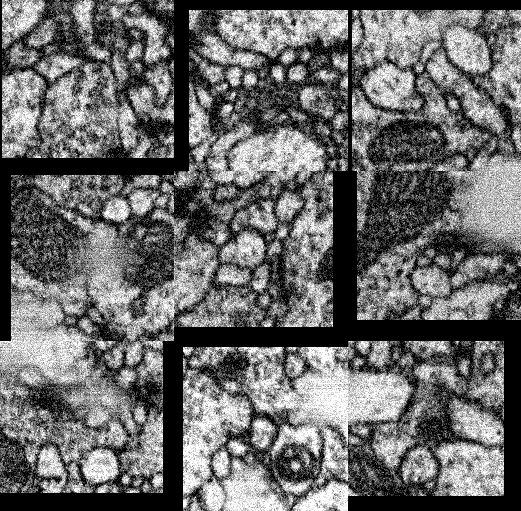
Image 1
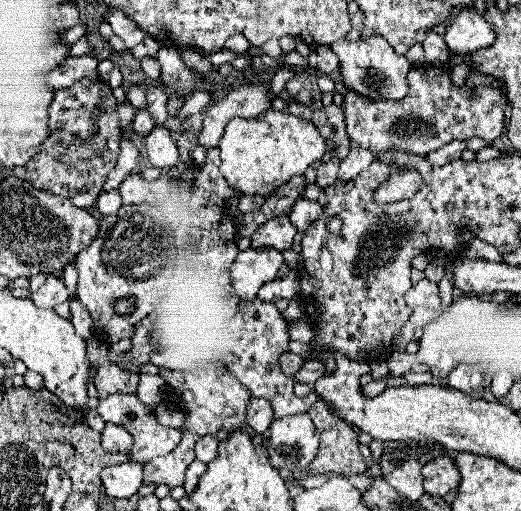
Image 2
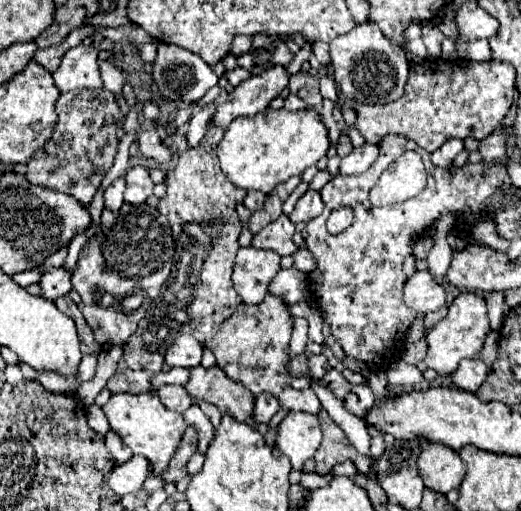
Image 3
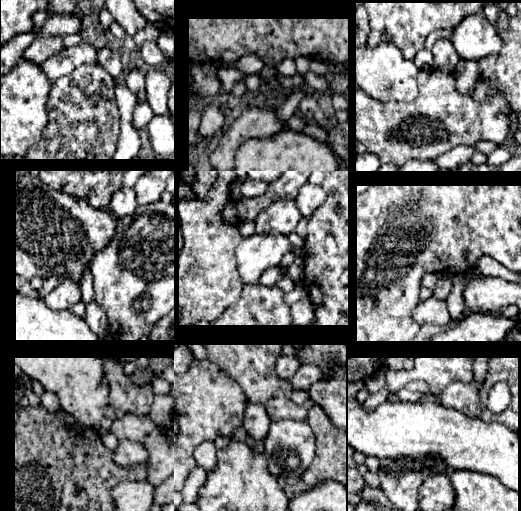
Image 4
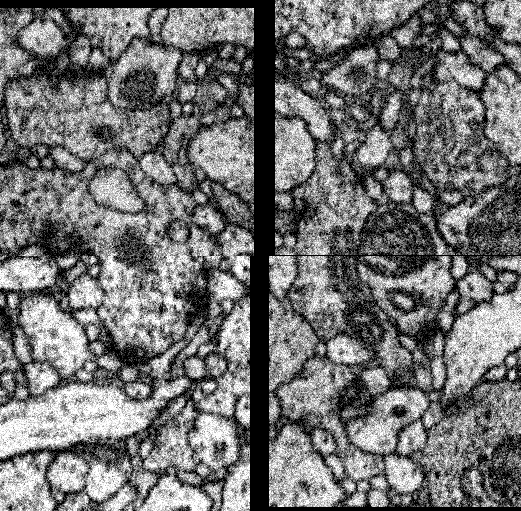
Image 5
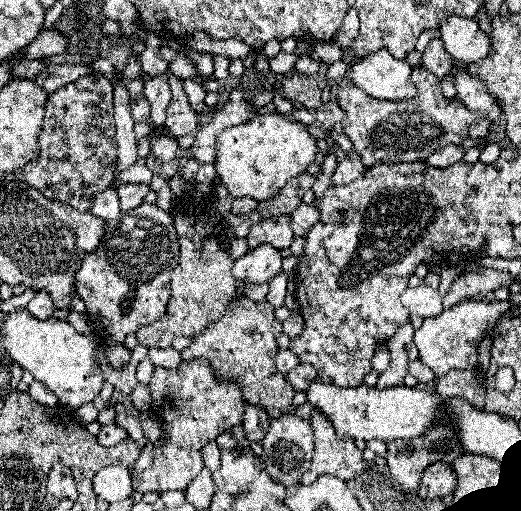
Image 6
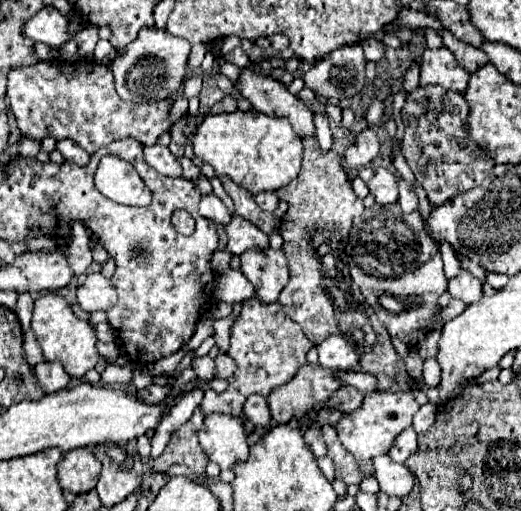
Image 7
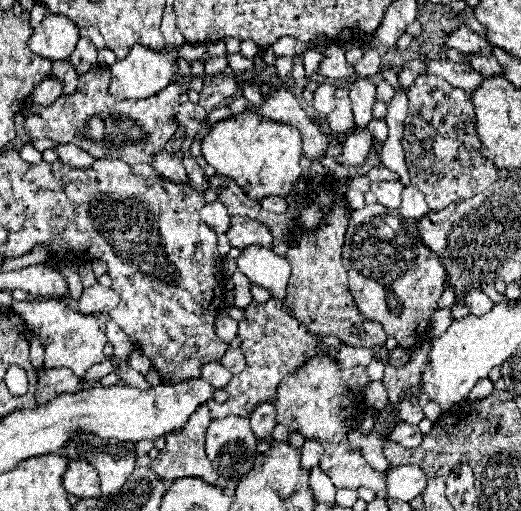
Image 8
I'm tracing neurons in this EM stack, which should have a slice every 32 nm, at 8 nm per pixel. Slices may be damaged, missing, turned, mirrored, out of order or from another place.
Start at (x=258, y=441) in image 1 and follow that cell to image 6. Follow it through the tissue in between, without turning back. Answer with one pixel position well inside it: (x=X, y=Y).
(x=257, y=424)

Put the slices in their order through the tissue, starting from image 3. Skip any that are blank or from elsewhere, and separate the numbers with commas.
3, 7, 5, 2, 4, 8, 6, 1

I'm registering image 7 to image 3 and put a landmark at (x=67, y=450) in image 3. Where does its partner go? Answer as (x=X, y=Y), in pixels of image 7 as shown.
(x=453, y=450)

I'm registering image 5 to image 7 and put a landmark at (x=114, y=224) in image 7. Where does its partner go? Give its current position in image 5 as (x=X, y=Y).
(x=107, y=231)

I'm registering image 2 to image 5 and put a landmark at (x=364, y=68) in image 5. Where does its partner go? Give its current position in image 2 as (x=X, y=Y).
(x=170, y=69)

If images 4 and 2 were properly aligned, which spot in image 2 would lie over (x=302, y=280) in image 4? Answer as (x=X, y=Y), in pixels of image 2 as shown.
(x=297, y=296)

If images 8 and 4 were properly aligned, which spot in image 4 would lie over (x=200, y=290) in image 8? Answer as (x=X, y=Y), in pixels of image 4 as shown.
(x=325, y=274)

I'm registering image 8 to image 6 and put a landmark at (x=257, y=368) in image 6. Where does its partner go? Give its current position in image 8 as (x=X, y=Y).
(x=263, y=368)

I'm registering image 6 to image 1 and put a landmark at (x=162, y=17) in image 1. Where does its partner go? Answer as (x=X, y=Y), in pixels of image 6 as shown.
(x=160, y=30)

